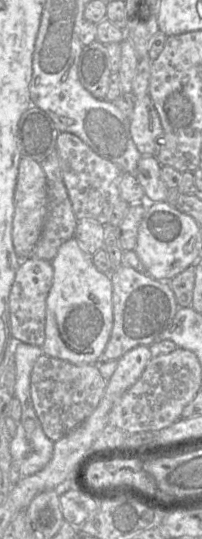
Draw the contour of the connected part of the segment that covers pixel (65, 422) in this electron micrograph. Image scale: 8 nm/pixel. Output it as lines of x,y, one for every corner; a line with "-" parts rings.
42,354
35,362
30,377
31,399
45,435
53,442
60,440
98,407
107,387
98,363
75,365

